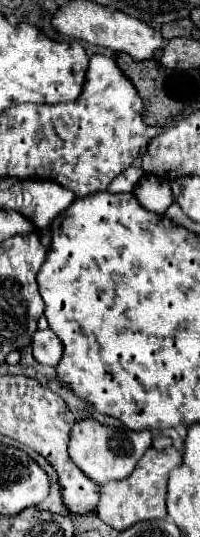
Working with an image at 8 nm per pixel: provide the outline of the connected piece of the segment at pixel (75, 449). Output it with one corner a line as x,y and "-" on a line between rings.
81,419
71,429
69,441
69,457
77,463
77,467
97,485
107,481
121,481
133,473
137,461
151,447
151,431
129,431
117,429
97,423
95,419

